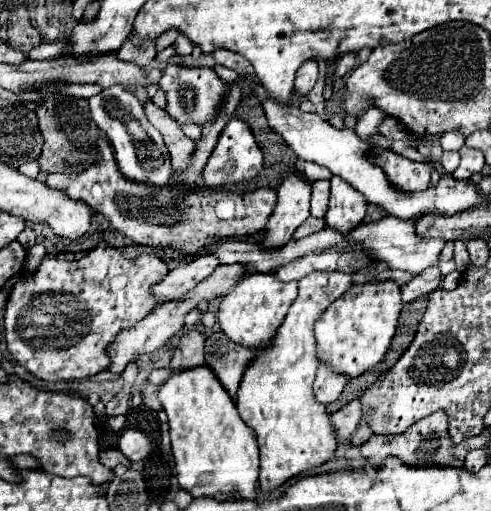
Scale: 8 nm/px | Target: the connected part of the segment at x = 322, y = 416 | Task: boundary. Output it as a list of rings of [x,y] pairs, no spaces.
[[[312,272],[304,276],[300,282],[300,292],[298,298],[292,302],[284,322],[280,324],[276,336],[272,342],[264,348],[254,350],[254,358],[244,370],[244,376],[238,386],[236,394],[236,408],[242,416],[242,420],[254,428],[258,436],[258,446],[260,446],[260,486],[262,490],[274,490],[282,482],[286,482],[292,476],[298,476],[306,472],[312,466],[318,466],[334,456],[336,450],[336,432],[330,426],[330,416],[326,408],[314,398],[314,378],[316,378],[316,366],[318,366],[318,356],[316,356],[316,338],[314,338],[314,322],[322,316],[322,312],[336,300],[340,298],[354,282],[352,274],[348,272]]]

